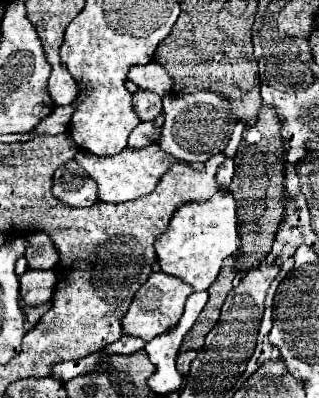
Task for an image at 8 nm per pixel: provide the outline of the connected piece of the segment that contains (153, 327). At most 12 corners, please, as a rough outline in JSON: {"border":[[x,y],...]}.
{"border":[[151,273],[121,321],[145,341],[181,319],[193,289]]}

